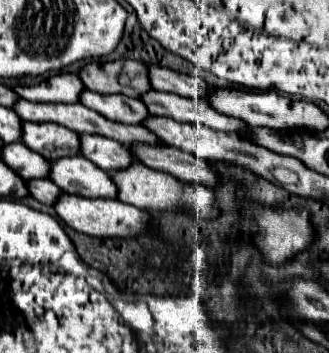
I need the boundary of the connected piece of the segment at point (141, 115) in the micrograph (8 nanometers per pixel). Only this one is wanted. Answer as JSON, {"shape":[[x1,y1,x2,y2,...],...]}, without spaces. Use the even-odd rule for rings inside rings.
{"shape":[[84,91,80,103,116,123,142,125,150,117,150,111,140,99,132,99,126,95,100,95,94,91]]}

